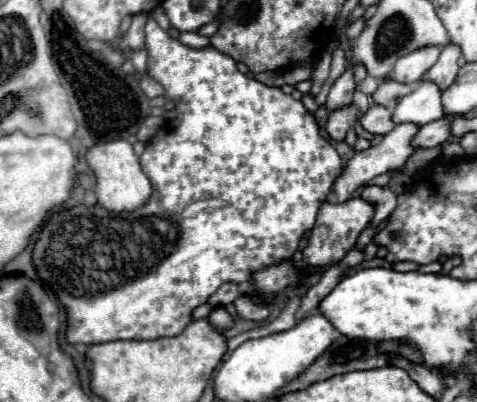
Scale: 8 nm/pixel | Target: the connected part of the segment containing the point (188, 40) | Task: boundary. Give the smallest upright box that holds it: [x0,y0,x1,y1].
[179,32,210,49]

